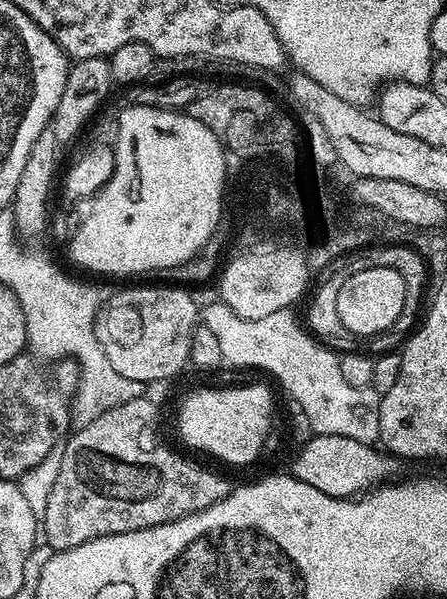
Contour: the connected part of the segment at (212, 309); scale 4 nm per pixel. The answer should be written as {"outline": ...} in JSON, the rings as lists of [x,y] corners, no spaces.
{"outline":[[[212,300],[208,306],[204,305],[201,310],[201,322],[209,328],[210,331],[217,336],[218,346],[221,347],[221,356],[224,363],[229,367],[231,366],[256,366],[259,370],[264,370],[267,374],[272,374],[281,385],[288,391],[286,392],[290,398],[297,400],[301,404],[301,407],[305,410],[307,416],[309,416],[309,423],[312,424],[312,428],[315,434],[328,434],[329,436],[349,436],[353,440],[357,440],[361,444],[375,444],[379,442],[379,398],[376,397],[370,389],[362,390],[357,388],[353,384],[349,384],[349,380],[345,380],[345,376],[341,376],[341,364],[339,363],[340,355],[331,349],[328,349],[319,341],[318,338],[312,336],[305,329],[304,323],[295,319],[294,309],[288,308],[281,312],[273,312],[273,316],[261,316],[261,320],[245,320],[241,316],[237,316],[237,312],[233,312],[233,308],[229,308],[224,302],[218,300]]]}

